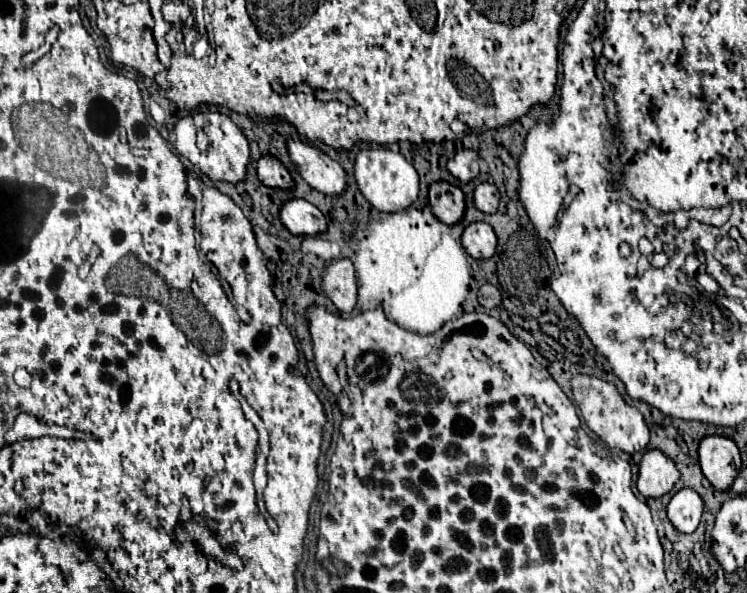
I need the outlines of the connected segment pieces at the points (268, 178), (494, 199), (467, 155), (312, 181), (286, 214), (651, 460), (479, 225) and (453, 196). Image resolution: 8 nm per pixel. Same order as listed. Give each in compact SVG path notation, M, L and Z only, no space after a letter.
M262 156L258 160L258 178L268 188L286 190L286 188L292 188L294 186L294 180L292 180L290 172L274 156Z
M478 184L476 192L474 192L474 202L476 208L486 212L486 214L494 214L498 210L498 202L500 202L500 192L496 190L494 184Z
M458 150L450 160L448 160L448 170L452 176L458 180L474 180L480 174L478 168L478 154L474 150Z
M300 140L288 142L290 158L296 164L300 176L318 192L326 196L340 196L346 192L346 172L344 168L326 156L322 150L304 144Z
M290 200L280 208L280 220L292 234L308 234L316 236L326 232L328 220L326 216L306 200Z
M648 450L640 460L638 472L638 492L648 498L662 498L666 492L674 488L680 472L672 458L662 454L660 450Z
M474 222L470 226L466 226L464 234L462 234L462 246L466 248L466 252L472 258L492 258L496 254L496 246L498 246L498 238L492 230L492 226L484 224L484 222Z
M436 182L430 186L430 206L436 218L444 224L458 224L466 212L466 196L460 188L448 182Z

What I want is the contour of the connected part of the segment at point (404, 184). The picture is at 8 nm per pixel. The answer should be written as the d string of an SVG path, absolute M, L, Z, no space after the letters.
M388 148L362 150L356 156L354 176L366 200L380 212L400 212L418 200L418 172L400 152L392 152Z

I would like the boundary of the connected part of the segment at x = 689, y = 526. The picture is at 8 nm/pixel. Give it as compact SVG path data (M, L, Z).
M682 488L676 492L668 504L668 520L680 532L694 532L700 524L704 512L704 502L692 488Z

